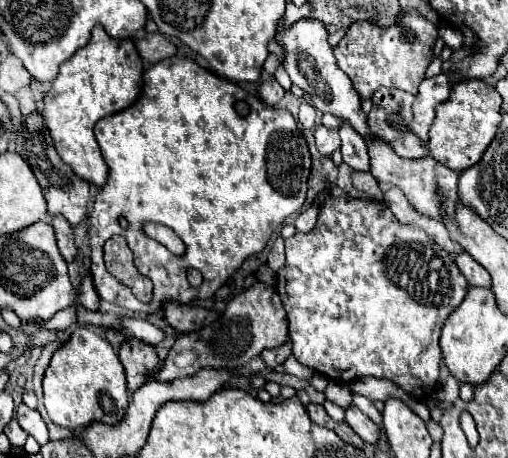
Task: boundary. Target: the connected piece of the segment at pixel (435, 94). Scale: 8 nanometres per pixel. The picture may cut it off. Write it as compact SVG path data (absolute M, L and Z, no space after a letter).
M440 72L434 78L422 80L418 94L416 94L416 100L412 104L414 118L412 118L412 124L410 124L410 130L422 140L422 144L428 142L428 130L430 130L432 120L434 120L436 104L444 102L450 96L452 86L454 84L450 82L448 72Z

